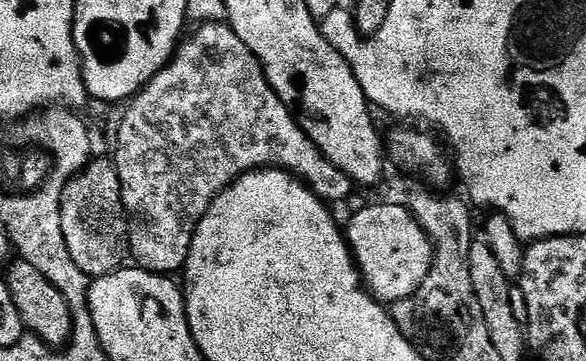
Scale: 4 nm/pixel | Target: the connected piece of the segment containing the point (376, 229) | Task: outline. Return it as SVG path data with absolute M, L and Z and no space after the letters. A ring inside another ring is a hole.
M405 205L366 206L351 216L344 233L365 285L383 304L413 298L434 264L434 241Z

